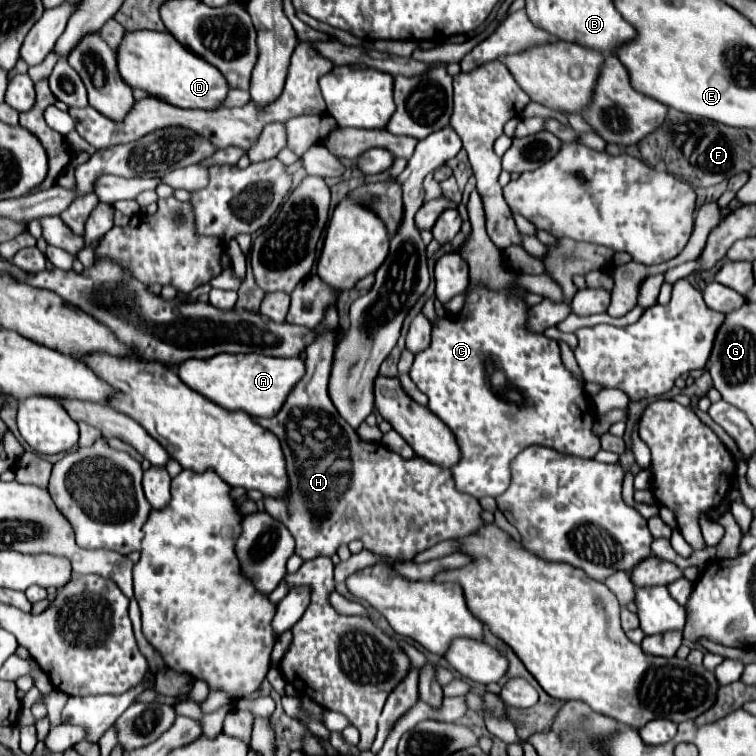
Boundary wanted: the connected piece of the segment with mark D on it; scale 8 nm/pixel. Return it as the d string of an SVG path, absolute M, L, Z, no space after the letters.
M129 31L125 43L121 43L121 51L117 51L117 61L119 73L131 87L139 87L175 107L215 111L229 93L229 85L221 71L181 47L181 43L167 31Z

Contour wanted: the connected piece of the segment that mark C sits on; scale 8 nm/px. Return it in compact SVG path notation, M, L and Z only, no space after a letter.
M473 289L467 295L465 307L461 309L461 313L457 317L437 317L433 323L433 333L431 333L431 343L427 349L419 351L415 355L413 367L411 367L411 379L413 383L419 387L421 393L425 393L429 397L429 409L453 431L453 435L459 441L461 447L461 461L459 465L455 465L453 471L453 479L457 483L457 489L463 493L469 493L477 499L481 497L499 497L503 495L503 491L507 491L509 481L511 481L511 461L517 457L517 453L521 453L525 447L529 445L547 445L553 447L557 451L565 451L567 455L575 455L575 457L583 457L583 459L591 459L595 457L595 453L601 449L599 447L599 437L593 433L593 425L597 421L597 413L595 407L589 399L589 395L585 393L581 381L563 365L561 355L559 355L559 345L555 339L547 339L545 335L539 333L529 333L525 329L525 309L529 309L521 299L509 299L507 297L507 289L501 291L489 291L489 289Z

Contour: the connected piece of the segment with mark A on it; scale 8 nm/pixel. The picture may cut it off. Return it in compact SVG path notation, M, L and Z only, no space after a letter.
M221 353L215 355L213 359L187 359L185 363L179 365L177 375L185 385L197 389L201 395L205 395L207 399L215 401L217 405L229 411L243 409L253 417L273 417L279 413L293 387L305 377L305 361L301 357L267 357L261 353L237 353L237 355Z

